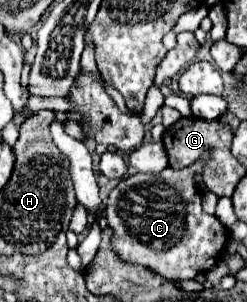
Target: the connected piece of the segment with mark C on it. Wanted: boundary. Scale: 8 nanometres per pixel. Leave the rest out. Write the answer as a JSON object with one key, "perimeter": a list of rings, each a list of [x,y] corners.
{"perimeter":[[[194,163],[180,171],[166,167],[164,171],[156,175],[136,173],[132,177],[122,179],[112,189],[108,197],[108,205],[106,205],[106,221],[114,233],[110,247],[122,261],[132,265],[142,265],[166,277],[168,281],[178,281],[178,279],[194,279],[198,273],[206,273],[222,259],[222,251],[228,243],[228,229],[216,217],[202,211],[202,197],[194,181],[194,175],[200,171],[202,171],[202,165]]]}

